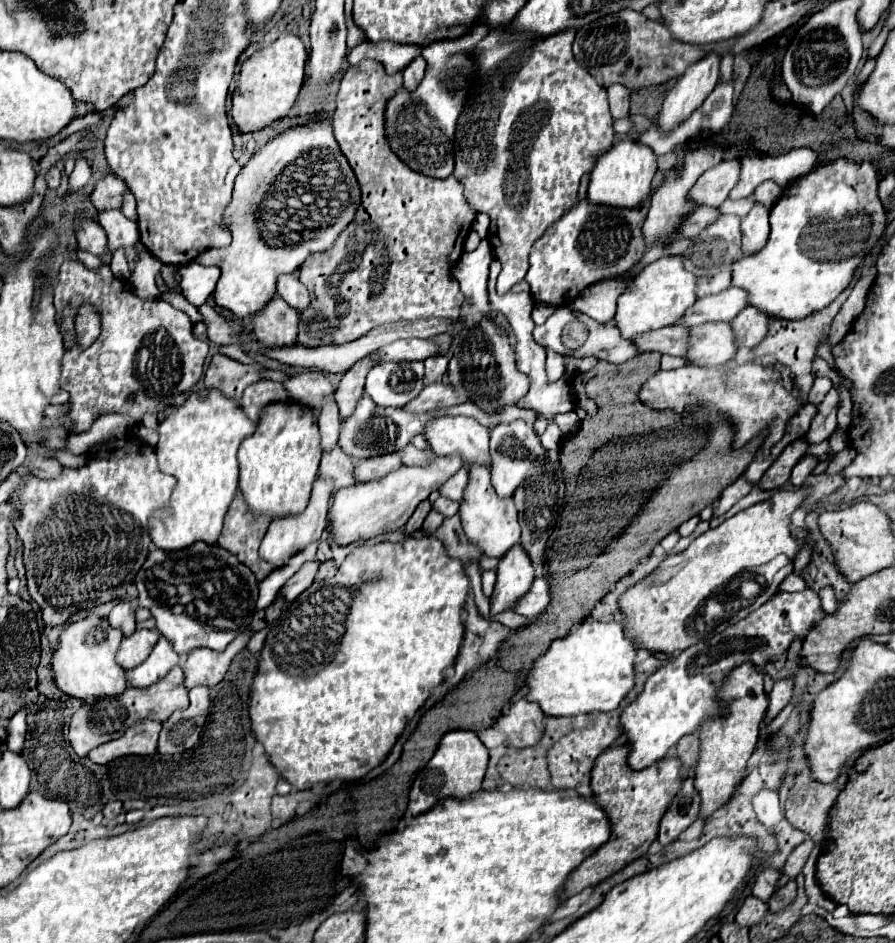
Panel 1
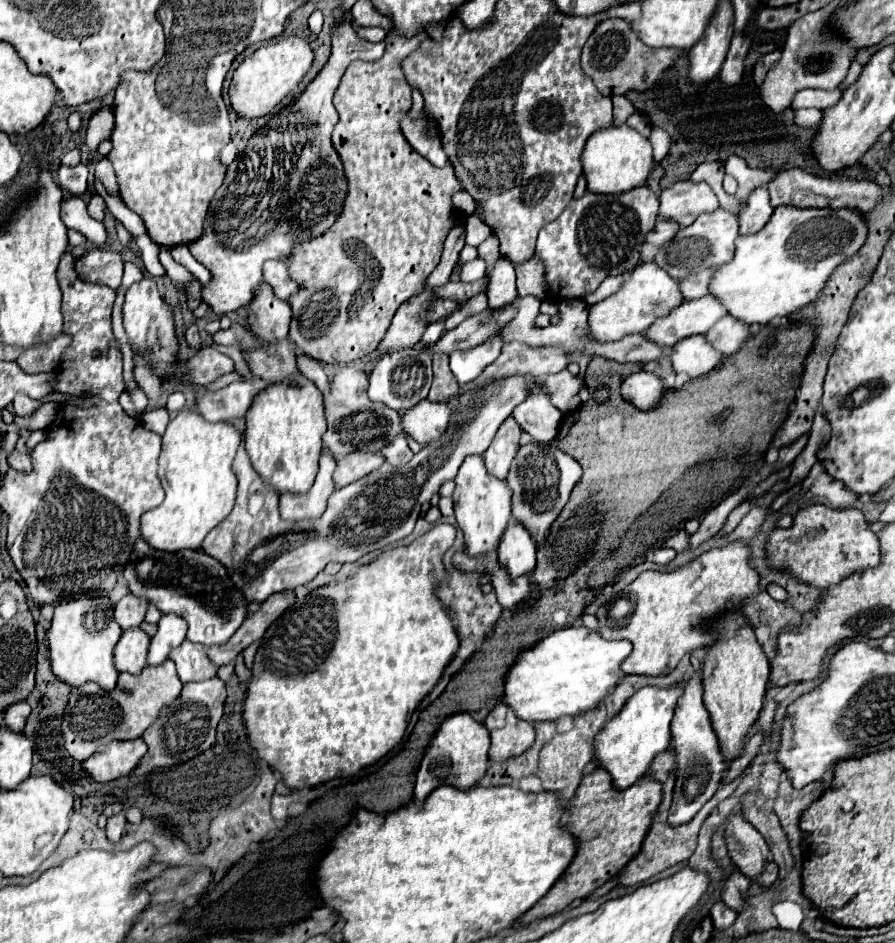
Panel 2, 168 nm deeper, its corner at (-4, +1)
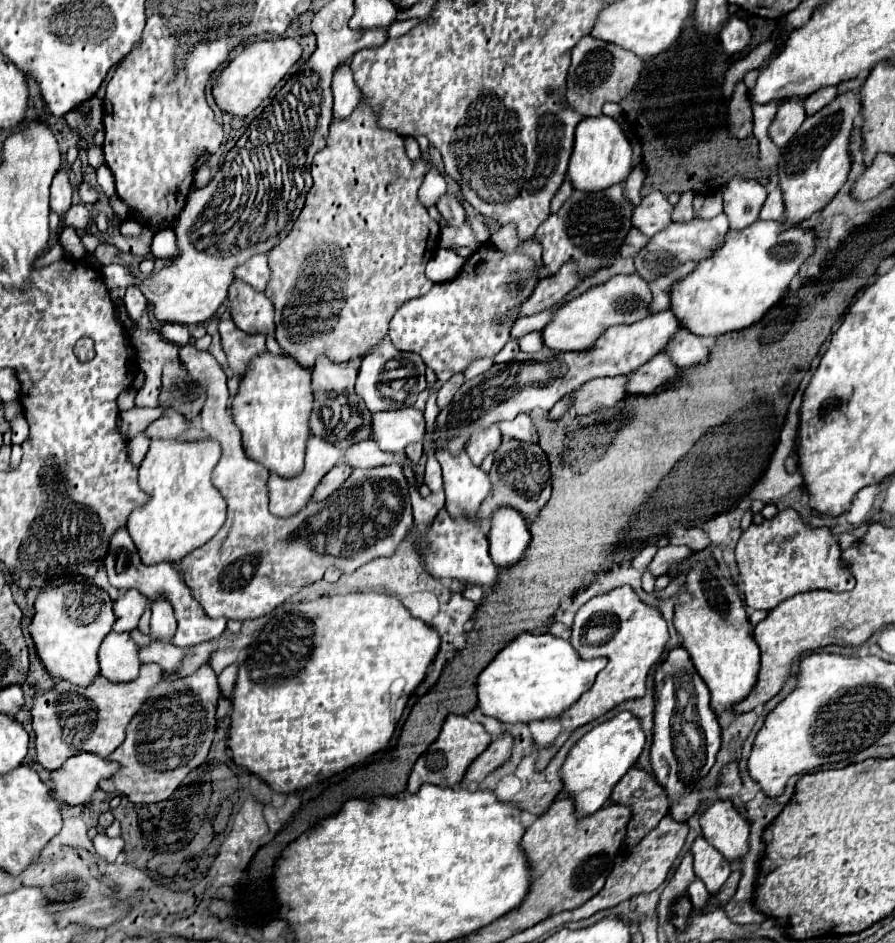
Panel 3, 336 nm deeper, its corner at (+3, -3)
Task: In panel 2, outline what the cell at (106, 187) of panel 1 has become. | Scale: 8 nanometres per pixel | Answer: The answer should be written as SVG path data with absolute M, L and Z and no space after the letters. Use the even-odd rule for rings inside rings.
M92 195L92 199L88 201L88 215L94 217L96 221L102 221L104 219L104 209L106 209L106 203L100 195Z

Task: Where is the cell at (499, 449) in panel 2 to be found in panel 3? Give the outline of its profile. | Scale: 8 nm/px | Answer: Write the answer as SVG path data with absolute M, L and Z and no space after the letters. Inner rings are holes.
M493 425L489 429L473 433L473 437L467 443L467 455L475 465L481 465L489 453L499 449L499 445L501 445L501 431L497 425Z

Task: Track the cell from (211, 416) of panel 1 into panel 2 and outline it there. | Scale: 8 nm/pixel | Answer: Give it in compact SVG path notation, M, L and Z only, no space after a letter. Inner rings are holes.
M182 409L168 423L158 457L158 477L166 491L166 499L162 505L146 511L140 519L142 537L150 547L168 553L198 549L204 537L230 515L236 499L232 461L240 441L242 435L232 425L224 421L204 421L190 409Z

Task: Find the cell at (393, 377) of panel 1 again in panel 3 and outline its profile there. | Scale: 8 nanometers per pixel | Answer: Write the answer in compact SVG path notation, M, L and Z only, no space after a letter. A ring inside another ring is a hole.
M383 339L381 345L373 347L371 353L367 353L363 357L361 369L359 369L359 377L355 383L357 395L367 403L369 411L389 411L389 409L401 409L401 407L409 407L417 401L417 395L427 387L425 381L425 363L421 361L419 355L411 355L411 353L403 353L399 349L393 347L393 343L389 339ZM389 361L399 361L399 367L395 369L385 369L385 365Z

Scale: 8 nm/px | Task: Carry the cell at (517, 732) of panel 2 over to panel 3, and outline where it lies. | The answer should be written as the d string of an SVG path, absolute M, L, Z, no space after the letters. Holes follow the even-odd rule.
M503 733L469 765L469 771L465 773L463 781L483 781L491 771L499 769L503 763L509 761L511 751L513 751L513 735Z

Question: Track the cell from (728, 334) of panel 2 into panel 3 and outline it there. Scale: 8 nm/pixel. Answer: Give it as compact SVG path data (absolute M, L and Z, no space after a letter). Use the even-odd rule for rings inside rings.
M687 329L675 333L673 341L667 345L667 353L679 367L695 367L699 363L707 363L711 355L711 347L715 345L713 337L697 337Z

